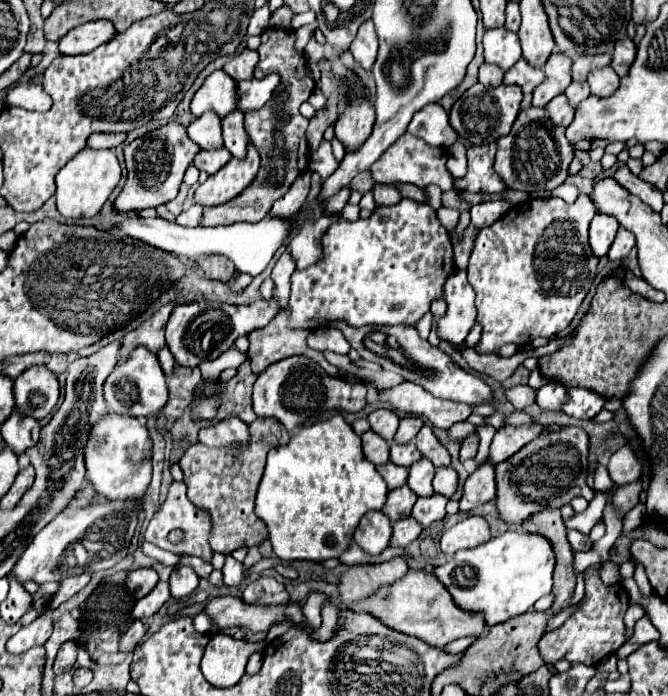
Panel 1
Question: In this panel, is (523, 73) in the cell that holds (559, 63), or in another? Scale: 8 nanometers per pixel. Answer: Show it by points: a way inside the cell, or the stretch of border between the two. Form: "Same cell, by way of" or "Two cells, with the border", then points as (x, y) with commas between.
Two cells, with the border (532, 93), (533, 90), (535, 90), (535, 88), (537, 88), (539, 84), (542, 84), (543, 80), (545, 79), (545, 72), (543, 72), (542, 68)

